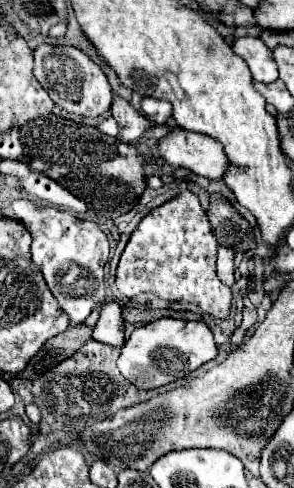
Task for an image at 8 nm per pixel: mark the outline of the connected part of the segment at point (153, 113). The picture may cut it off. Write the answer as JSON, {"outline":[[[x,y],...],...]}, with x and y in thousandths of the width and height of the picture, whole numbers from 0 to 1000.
{"outline":[[[483,201],[483,234],[524,254],[558,254],[578,242],[578,209],[537,201]]]}

